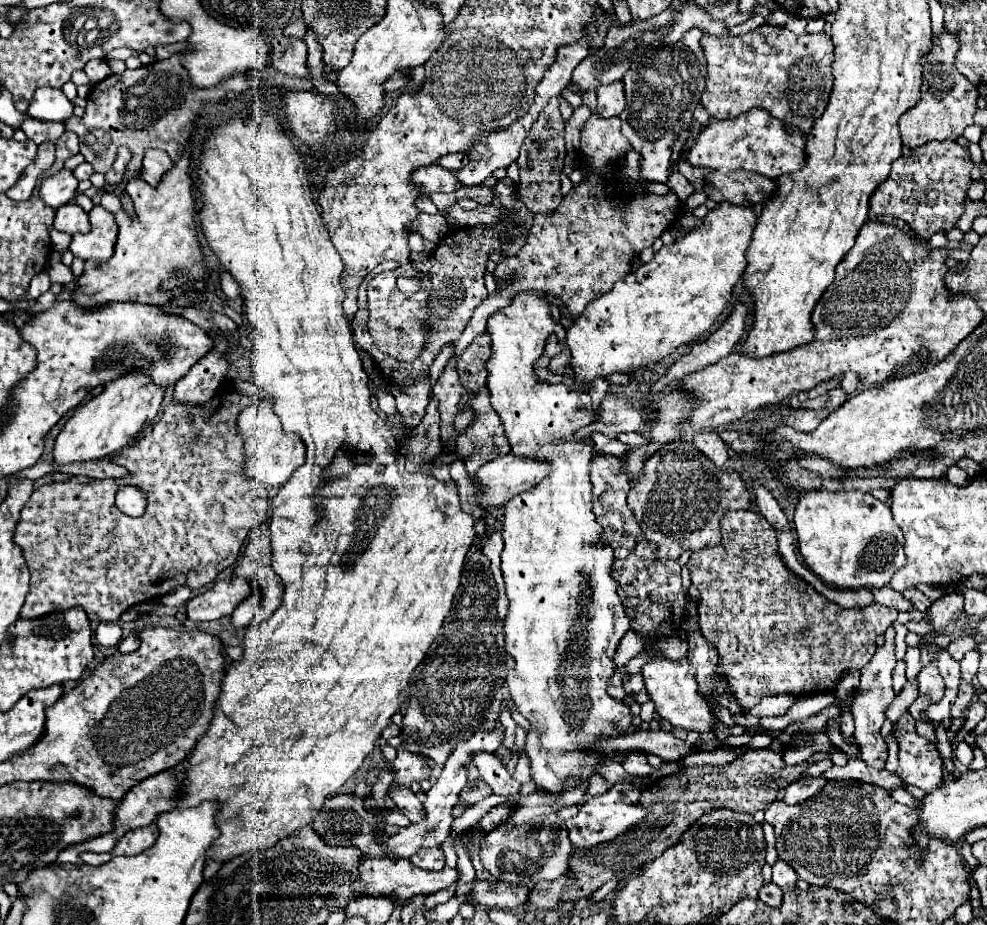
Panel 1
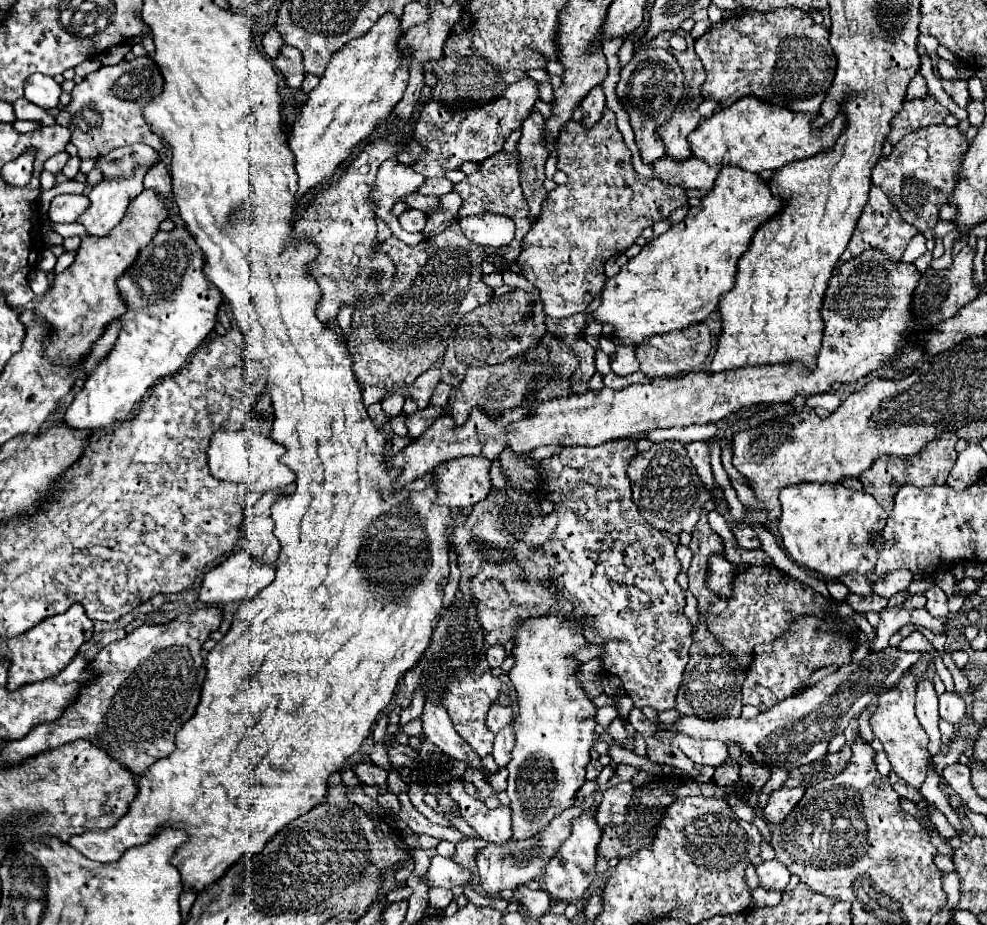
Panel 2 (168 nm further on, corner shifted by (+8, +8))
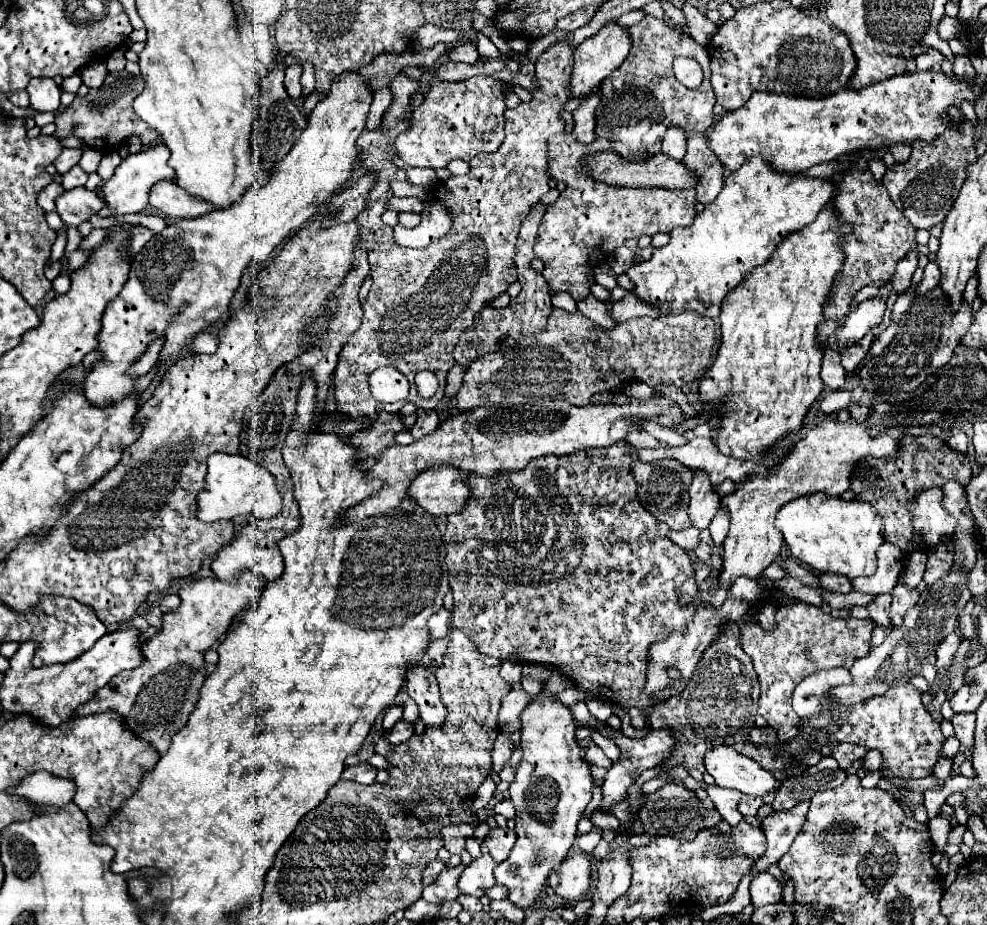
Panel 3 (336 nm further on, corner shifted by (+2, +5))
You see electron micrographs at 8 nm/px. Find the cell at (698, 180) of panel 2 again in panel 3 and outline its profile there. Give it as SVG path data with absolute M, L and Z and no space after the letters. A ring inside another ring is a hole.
M596 152L588 162L588 168L596 180L604 180L606 184L620 184L628 188L664 188L664 190L680 190L680 188L696 188L698 178L696 174L684 166L684 162L678 162L666 154L654 154L644 160L624 160L622 156L616 156L614 152Z

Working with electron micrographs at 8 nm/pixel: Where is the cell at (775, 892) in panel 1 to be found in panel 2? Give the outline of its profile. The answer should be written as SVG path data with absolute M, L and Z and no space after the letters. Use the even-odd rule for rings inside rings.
M756 887L752 891L752 905L754 907L774 907L780 903L780 899L782 899L780 891L768 891L762 887Z

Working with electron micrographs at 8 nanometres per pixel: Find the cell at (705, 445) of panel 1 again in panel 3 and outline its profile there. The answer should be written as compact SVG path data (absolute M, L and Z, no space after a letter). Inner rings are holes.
M696 470L688 492L690 492L688 516L696 528L704 530L710 526L710 522L720 506L720 496L714 492L714 486L712 486L706 470Z

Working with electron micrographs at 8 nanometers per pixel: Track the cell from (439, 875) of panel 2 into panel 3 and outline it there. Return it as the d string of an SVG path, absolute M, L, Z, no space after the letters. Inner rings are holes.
M482 854L480 858L472 860L470 866L466 866L464 874L458 880L458 890L460 894L470 894L470 896L484 896L484 890L494 886L494 868L498 862L492 860L490 854Z

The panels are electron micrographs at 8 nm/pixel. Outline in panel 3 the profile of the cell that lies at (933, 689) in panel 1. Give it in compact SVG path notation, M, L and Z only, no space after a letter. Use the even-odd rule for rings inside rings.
M940 758L940 760L936 762L934 776L936 776L936 778L940 778L940 780L946 780L946 778L950 776L950 772L952 772L952 764L954 764L954 760L952 760L952 758Z

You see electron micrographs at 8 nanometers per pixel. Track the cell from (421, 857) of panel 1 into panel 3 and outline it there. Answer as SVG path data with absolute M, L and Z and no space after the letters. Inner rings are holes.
M432 860L428 866L426 866L426 870L423 871L422 874L422 884L423 886L427 886L428 884L432 884L434 880L438 877L438 875L444 870L444 862L440 862L440 860Z

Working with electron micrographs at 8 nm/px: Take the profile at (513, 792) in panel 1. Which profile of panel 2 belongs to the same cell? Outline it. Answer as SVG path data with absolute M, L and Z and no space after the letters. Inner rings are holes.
M426 701L424 713L422 713L422 729L428 737L428 741L434 743L436 747L440 747L446 755L450 755L458 761L466 761L476 769L482 769L478 755L470 749L470 745L466 745L462 741L462 737L458 737L458 733L452 727L452 721L442 705L438 705L434 701Z

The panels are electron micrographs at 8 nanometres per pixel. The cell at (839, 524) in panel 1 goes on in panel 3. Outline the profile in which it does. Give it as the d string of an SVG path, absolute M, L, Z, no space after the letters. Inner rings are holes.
M814 492L788 502L776 514L776 528L782 532L790 556L814 572L830 572L848 578L870 576L876 570L876 550L884 544L882 518L872 504L844 500L826 492Z

